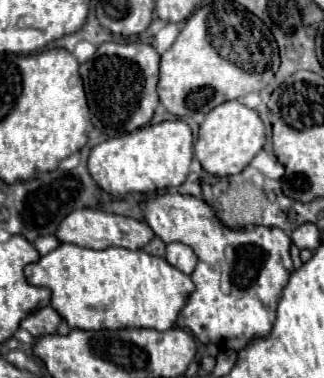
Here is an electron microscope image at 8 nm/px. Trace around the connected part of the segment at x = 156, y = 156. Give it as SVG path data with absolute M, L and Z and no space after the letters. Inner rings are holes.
M175 119L175 121L163 121L159 125L147 125L143 129L137 129L135 133L113 137L113 139L107 139L101 145L93 147L93 151L89 155L89 173L103 191L107 191L109 195L115 195L115 197L121 197L127 193L155 193L159 189L179 187L189 175L191 159L193 159L191 129L185 121Z

